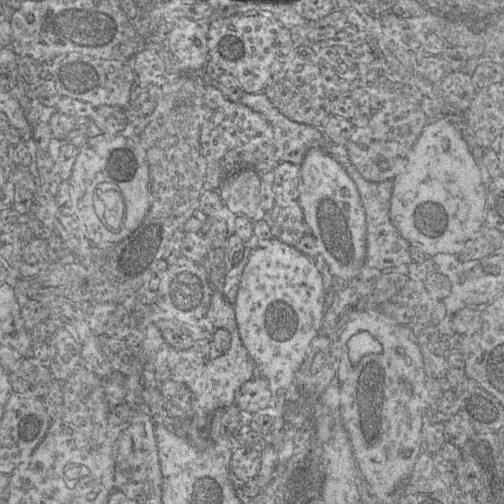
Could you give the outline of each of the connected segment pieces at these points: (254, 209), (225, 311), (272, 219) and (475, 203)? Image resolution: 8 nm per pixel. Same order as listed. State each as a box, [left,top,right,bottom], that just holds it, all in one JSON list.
[[219,168,260,220],[139,290,258,436],[266,200,320,260],[390,119,487,257]]

